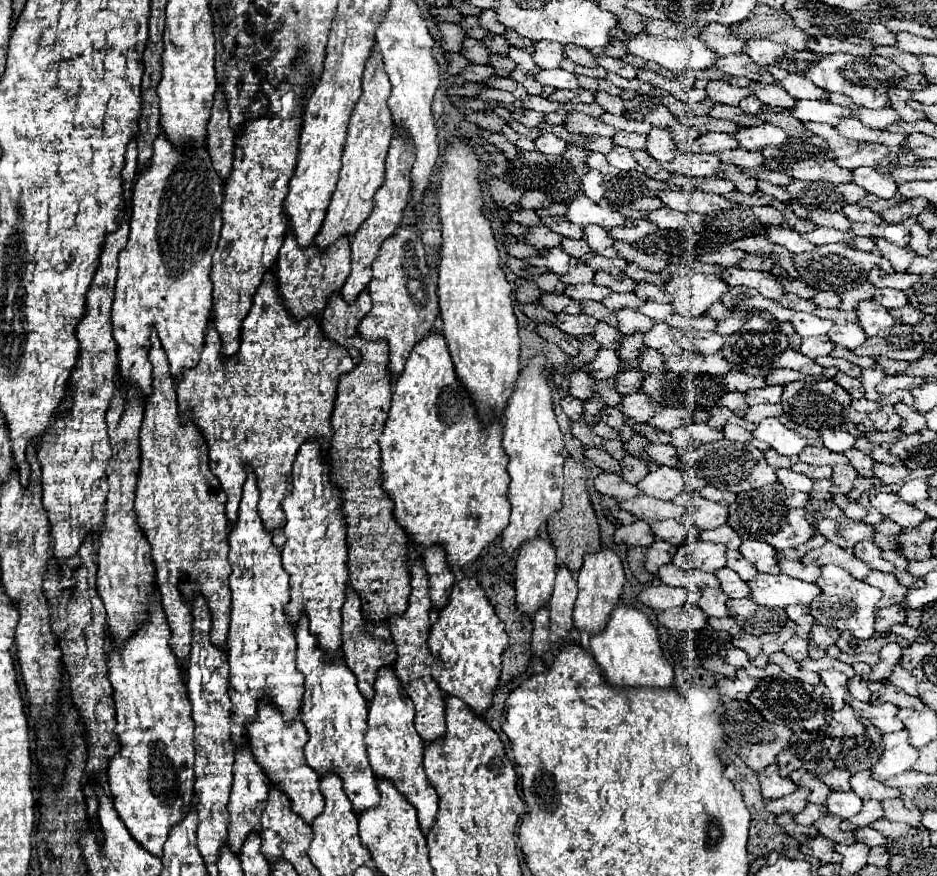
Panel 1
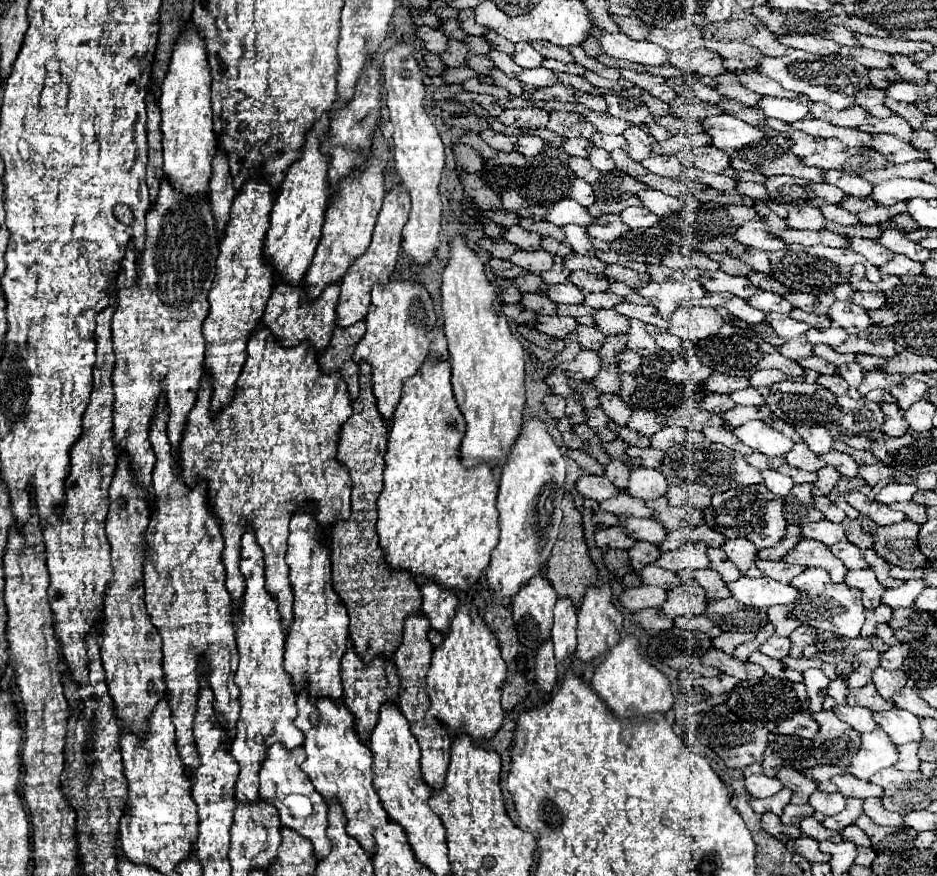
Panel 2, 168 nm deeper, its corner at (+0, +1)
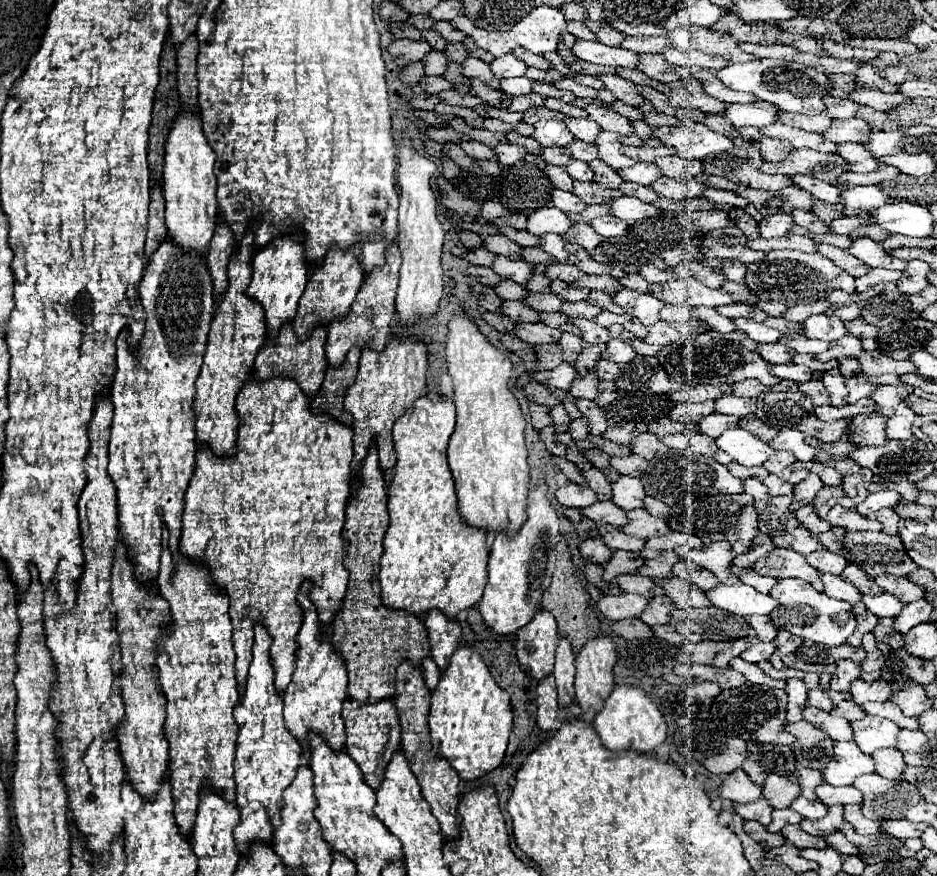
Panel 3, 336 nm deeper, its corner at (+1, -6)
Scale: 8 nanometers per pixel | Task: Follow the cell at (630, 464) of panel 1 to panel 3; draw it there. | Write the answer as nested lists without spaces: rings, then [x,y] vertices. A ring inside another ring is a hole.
[[[599,468],[587,470],[587,472],[585,472],[585,478],[587,478],[587,484],[597,492],[599,500],[611,496],[611,482],[607,480],[607,476],[605,476]]]

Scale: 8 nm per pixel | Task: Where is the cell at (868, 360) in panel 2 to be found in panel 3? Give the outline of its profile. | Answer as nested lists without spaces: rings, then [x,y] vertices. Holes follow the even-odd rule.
[[[839,358],[839,372],[849,376],[857,376],[861,372],[861,364],[855,358]]]

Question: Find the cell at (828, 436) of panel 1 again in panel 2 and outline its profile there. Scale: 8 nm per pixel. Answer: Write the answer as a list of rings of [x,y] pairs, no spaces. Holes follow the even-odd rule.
[[[798,427],[798,435],[804,439],[804,443],[816,453],[828,453],[832,447],[832,437],[824,427]]]

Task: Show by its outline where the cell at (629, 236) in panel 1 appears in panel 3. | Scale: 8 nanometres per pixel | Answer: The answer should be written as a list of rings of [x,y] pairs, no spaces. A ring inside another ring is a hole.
[[[587,222],[573,224],[573,228],[569,228],[569,232],[563,234],[563,238],[565,238],[567,242],[573,242],[573,244],[583,246],[585,250],[593,250],[593,248],[597,248],[597,244],[601,244],[601,242],[605,240],[605,238],[603,238],[601,234],[597,234],[597,232],[593,230],[593,226],[587,224]]]

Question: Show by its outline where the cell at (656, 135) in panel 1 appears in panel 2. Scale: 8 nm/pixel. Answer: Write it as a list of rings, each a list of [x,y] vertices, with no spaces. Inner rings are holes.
[[[630,125],[628,129],[622,131],[622,137],[626,139],[624,151],[628,153],[630,159],[634,159],[634,161],[644,161],[646,157],[652,155],[650,145],[654,143],[654,139],[652,139],[644,129]]]

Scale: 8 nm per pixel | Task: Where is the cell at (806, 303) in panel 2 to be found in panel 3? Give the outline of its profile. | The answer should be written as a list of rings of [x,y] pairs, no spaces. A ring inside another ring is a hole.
[[[767,300],[767,302],[759,302],[757,308],[761,308],[767,316],[783,316],[789,306],[783,304],[783,302],[771,302],[771,300]]]

